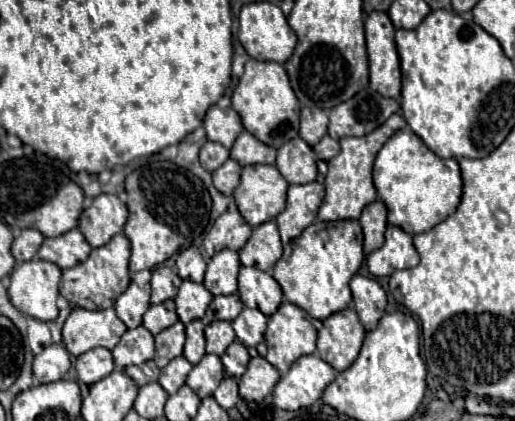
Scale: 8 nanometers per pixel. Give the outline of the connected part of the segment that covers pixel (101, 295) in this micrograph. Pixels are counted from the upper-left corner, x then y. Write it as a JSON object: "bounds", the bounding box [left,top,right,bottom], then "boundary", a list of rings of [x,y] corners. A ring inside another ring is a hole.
{"bounds":[60,233,130,311],"boundary":[[[118,233],[114,235],[106,245],[92,249],[90,257],[72,267],[62,271],[62,287],[60,293],[76,307],[94,311],[94,309],[106,309],[114,307],[116,299],[126,291],[130,285],[130,273],[128,273],[128,259],[130,259],[130,241]]]}

